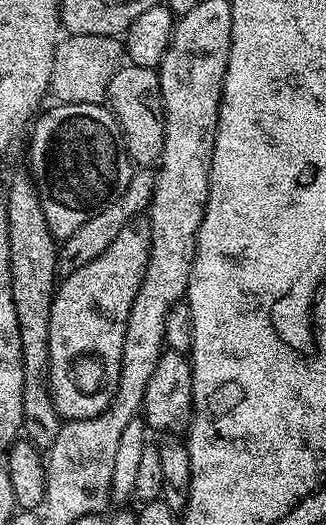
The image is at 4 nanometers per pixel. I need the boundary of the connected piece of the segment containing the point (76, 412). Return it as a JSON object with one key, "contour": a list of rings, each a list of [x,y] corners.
{"contour":[[[134,218],[122,226],[119,234],[115,234],[115,242],[111,242],[111,246],[107,246],[107,250],[103,250],[99,258],[91,258],[87,266],[79,266],[75,274],[64,277],[58,283],[51,306],[49,396],[62,421],[91,418],[107,410],[119,386],[123,338],[127,334],[127,318],[131,314],[131,302],[135,302],[135,294],[139,294],[139,286],[145,277],[150,254],[149,221],[145,218]]]}

